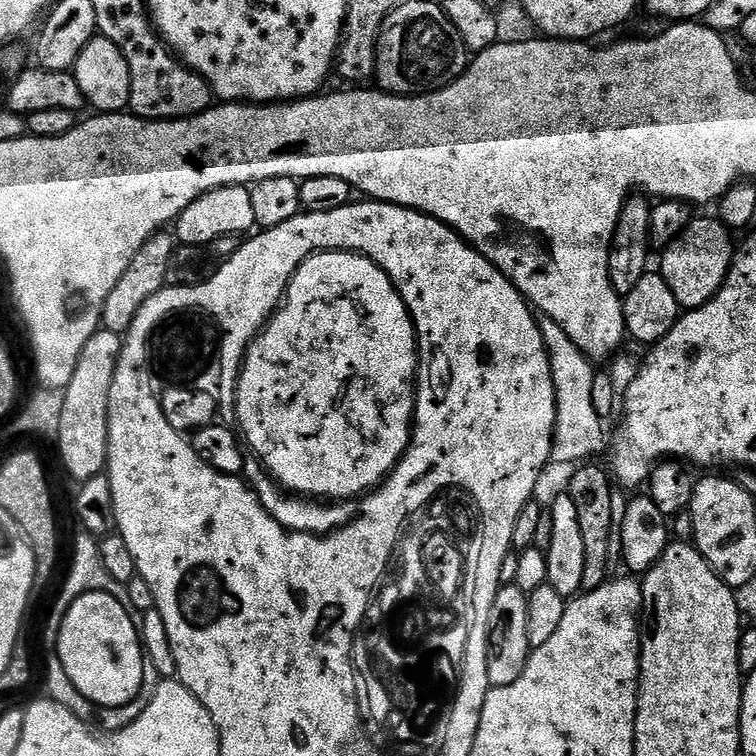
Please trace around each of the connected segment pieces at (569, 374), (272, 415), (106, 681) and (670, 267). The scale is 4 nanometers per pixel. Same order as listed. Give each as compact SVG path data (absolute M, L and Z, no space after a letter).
M540 316L540 329L542 342L550 358L550 370L554 378L554 394L556 395L556 425L552 439L551 463L579 465L588 462L595 452L603 453L606 448L606 432L604 436L605 421L594 410L593 387L597 369L593 361L588 359L586 353L548 316Z
M318 252L306 258L302 266L298 266L287 290L284 291L280 307L273 312L272 319L260 329L239 365L238 375L234 380L238 432L244 435L244 440L252 447L253 454L264 463L263 471L271 476L285 493L295 494L300 498L315 498L320 502L354 500L379 488L385 478L395 470L397 462L408 449L416 415L417 379L416 327L413 326L412 316L388 275L370 258L360 255L359 252Z
M90 592L82 594L81 597L78 597L77 600L70 605L68 612L65 613L64 620L61 622L60 632L54 637L54 644L56 644L56 656L60 659L59 671L70 682L74 682L74 686L78 686L78 694L85 696L89 702L95 704L96 707L124 707L139 693L140 687L142 686L142 666L146 659L144 655L144 645L140 643L140 633L134 626L134 622L131 620L131 614L127 613L126 610L123 609L117 598L114 598L110 594L104 592Z
M693 219L685 232L673 242L669 248L663 249L660 260L659 275L663 276L666 286L680 303L681 309L691 310L700 308L716 296L723 286L729 270L732 268L734 243L729 229L720 223L719 219Z

